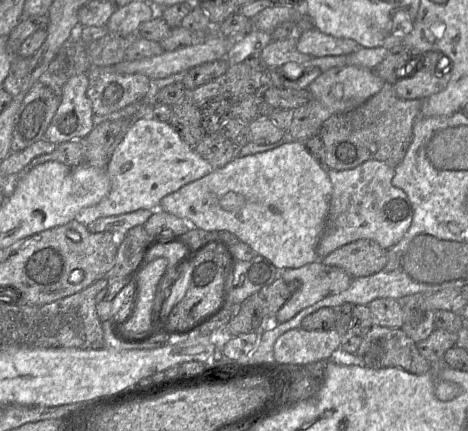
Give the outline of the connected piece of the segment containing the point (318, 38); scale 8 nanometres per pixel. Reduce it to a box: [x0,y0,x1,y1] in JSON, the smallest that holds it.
[297,28,360,58]

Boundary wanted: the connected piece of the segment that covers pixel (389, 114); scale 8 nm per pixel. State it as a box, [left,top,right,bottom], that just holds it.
[318,83,421,171]

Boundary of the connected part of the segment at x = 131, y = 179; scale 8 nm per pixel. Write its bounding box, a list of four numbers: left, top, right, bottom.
[85,116,214,218]

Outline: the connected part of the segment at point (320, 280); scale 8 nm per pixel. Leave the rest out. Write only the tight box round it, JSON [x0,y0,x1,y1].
[275,261,353,323]

